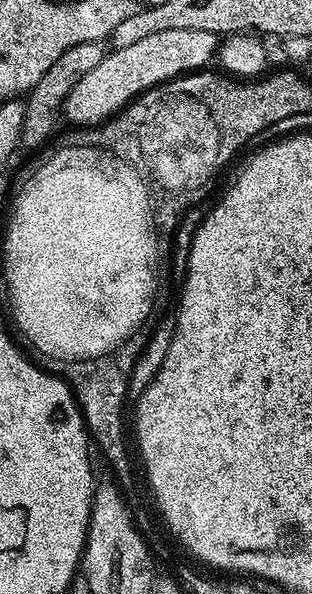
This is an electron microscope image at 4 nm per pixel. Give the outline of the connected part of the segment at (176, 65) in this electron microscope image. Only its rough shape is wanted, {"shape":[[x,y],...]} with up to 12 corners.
{"shape":[[166,29],[109,50],[70,89],[73,128],[207,68],[218,37]]}

